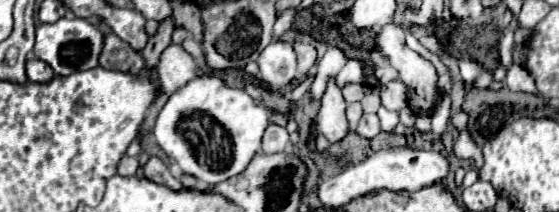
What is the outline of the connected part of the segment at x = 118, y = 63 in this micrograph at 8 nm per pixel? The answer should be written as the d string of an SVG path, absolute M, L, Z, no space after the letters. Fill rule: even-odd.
M98 19L98 27L104 33L104 49L100 53L98 65L110 71L124 71L124 73L142 73L144 59L138 51L134 51L128 43L124 43L120 37L116 37L112 31L108 31L102 21Z

